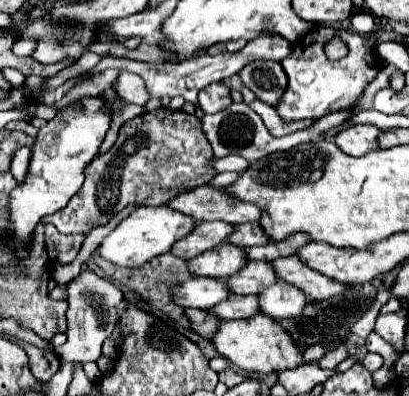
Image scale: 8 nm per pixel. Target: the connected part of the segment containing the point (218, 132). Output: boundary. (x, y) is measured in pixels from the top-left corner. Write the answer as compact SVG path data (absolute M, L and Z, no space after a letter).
M233 103L231 107L223 109L221 113L215 113L215 115L205 115L201 119L203 123L203 131L213 147L213 153L215 157L227 157L227 155L239 155L239 157L245 157L247 161L257 161L269 153L275 153L275 151L287 151L299 143L309 143L313 137L319 137L321 133L329 131L329 129L335 129L339 127L341 123L345 123L349 117L343 117L341 113L331 113L331 115L325 115L325 117L319 117L315 119L315 123L307 129L299 129L295 133L289 133L281 139L273 137L267 127L263 125L263 119L251 109L247 107L245 103Z

